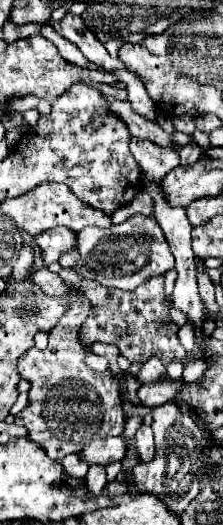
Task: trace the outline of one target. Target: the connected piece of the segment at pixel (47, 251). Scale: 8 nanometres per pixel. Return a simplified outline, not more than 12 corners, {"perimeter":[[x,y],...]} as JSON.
{"perimeter":[[61,226],[35,236],[45,266],[73,248],[75,232]]}

